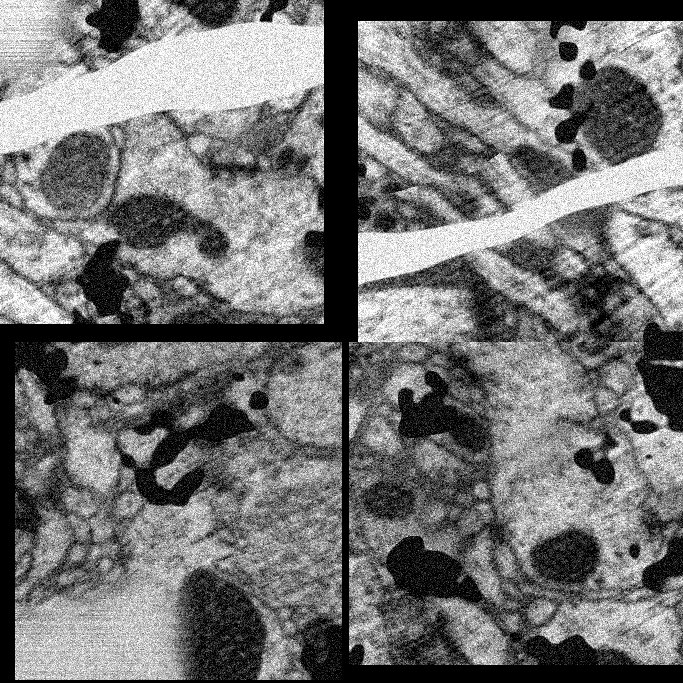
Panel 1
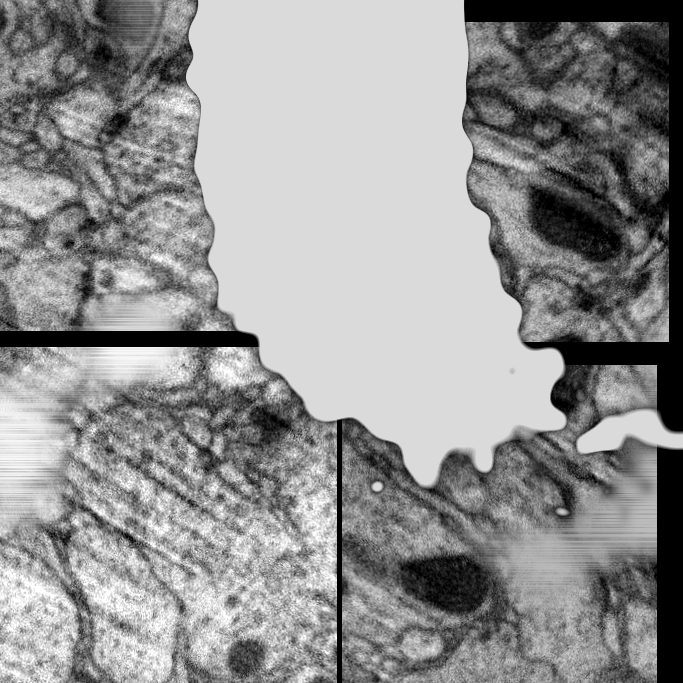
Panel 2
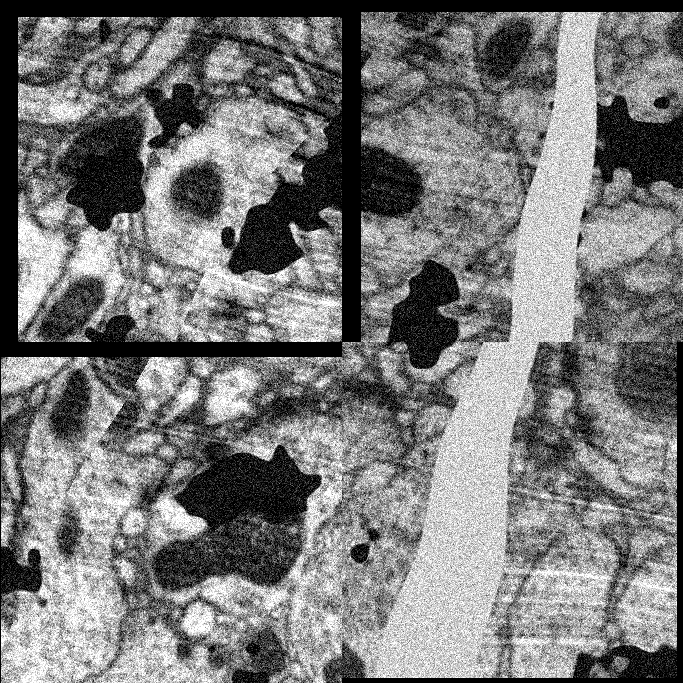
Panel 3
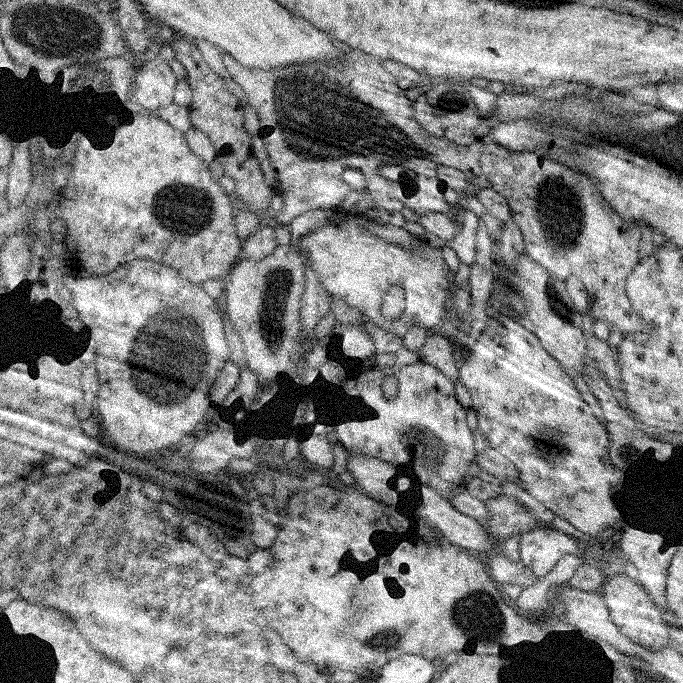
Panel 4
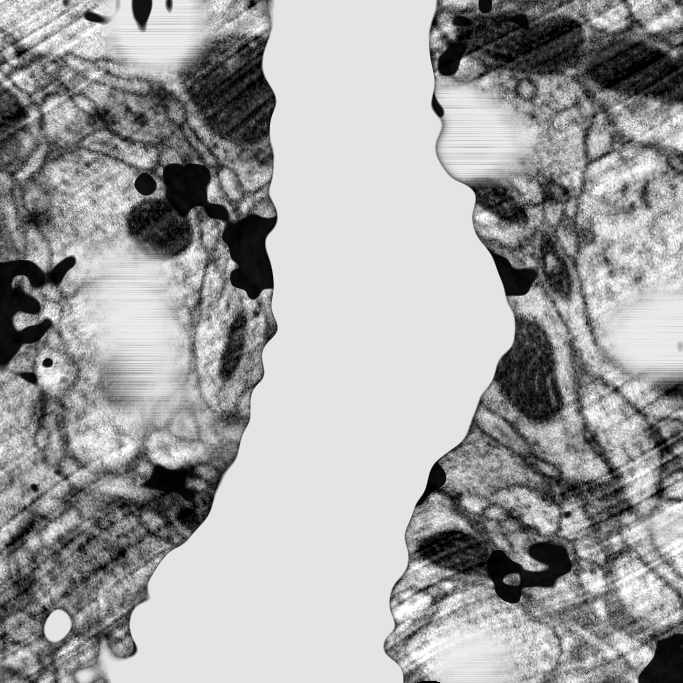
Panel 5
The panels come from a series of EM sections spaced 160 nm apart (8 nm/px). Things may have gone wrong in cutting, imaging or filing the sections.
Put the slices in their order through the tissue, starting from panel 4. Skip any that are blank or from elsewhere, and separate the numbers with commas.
4, 5, 2, 3, 1

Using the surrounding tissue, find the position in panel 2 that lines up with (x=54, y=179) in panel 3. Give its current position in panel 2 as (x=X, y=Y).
(x=613, y=246)

